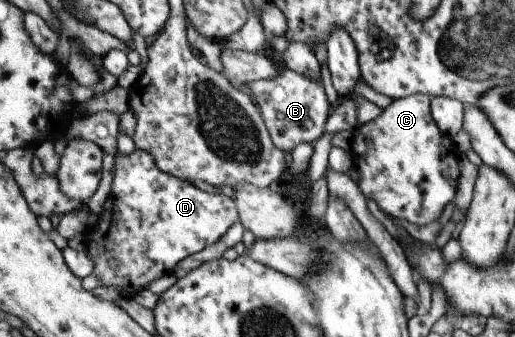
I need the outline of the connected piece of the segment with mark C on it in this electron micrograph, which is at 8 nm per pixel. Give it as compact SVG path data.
M428 94L393 100L378 119L357 130L365 136L366 147L364 161L356 165L360 189L389 216L418 225L440 219L460 183L459 145L438 127L432 100Z

